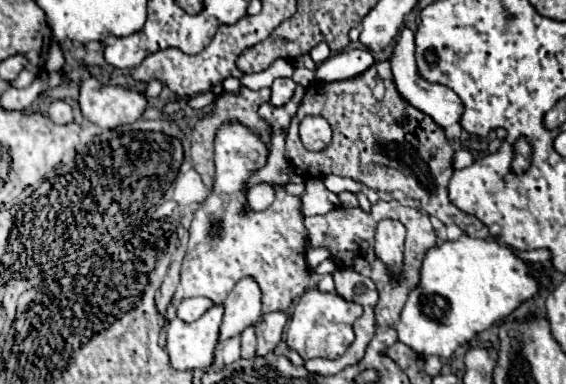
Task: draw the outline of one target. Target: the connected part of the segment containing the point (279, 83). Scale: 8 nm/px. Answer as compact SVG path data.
M276 79L272 83L272 95L270 95L270 105L274 107L282 107L286 105L286 101L290 101L290 97L294 95L296 83L292 79Z

